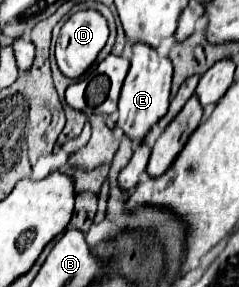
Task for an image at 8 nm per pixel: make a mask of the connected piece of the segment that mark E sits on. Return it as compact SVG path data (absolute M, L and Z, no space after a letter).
M135 44L133 46L133 58L131 58L131 68L125 78L121 98L119 98L119 118L117 126L123 130L123 134L133 142L141 144L149 130L161 120L163 114L167 114L169 108L169 90L171 90L171 74L173 66L169 58L161 58L157 50L145 46L145 44Z

